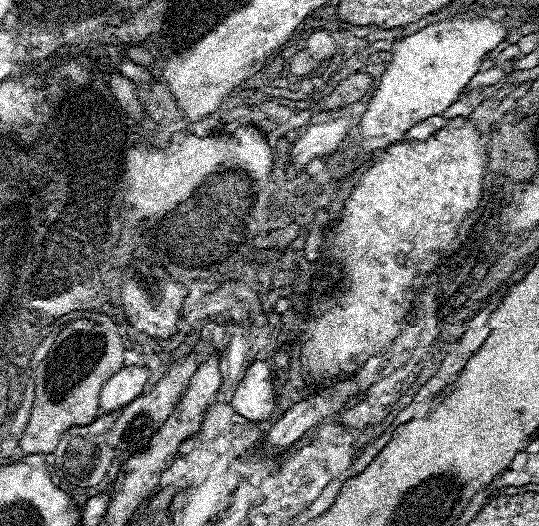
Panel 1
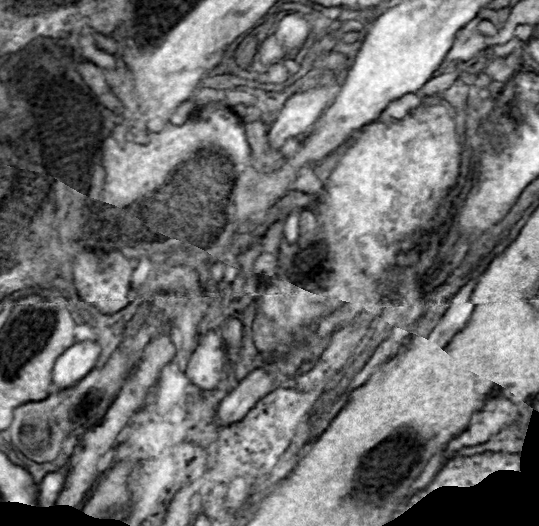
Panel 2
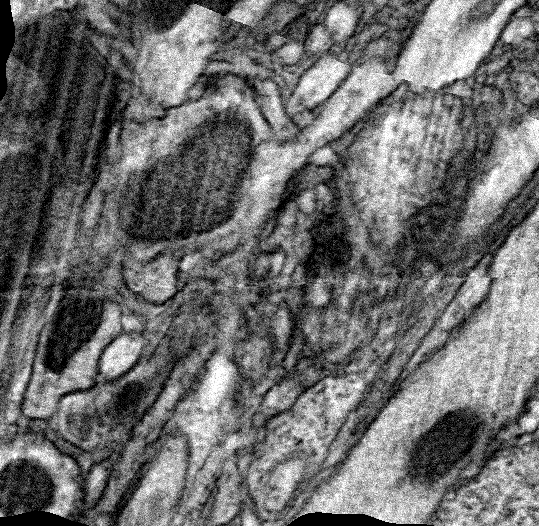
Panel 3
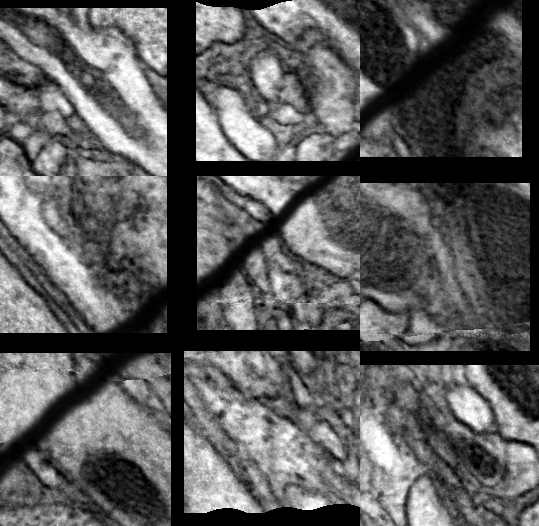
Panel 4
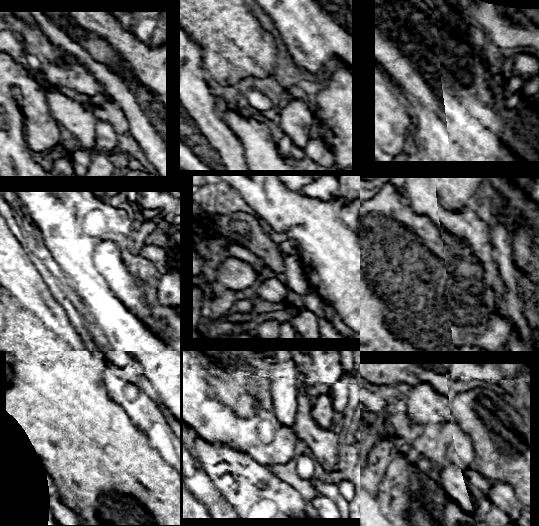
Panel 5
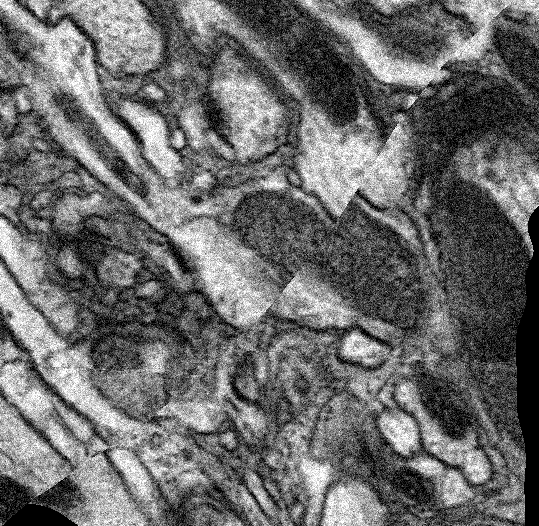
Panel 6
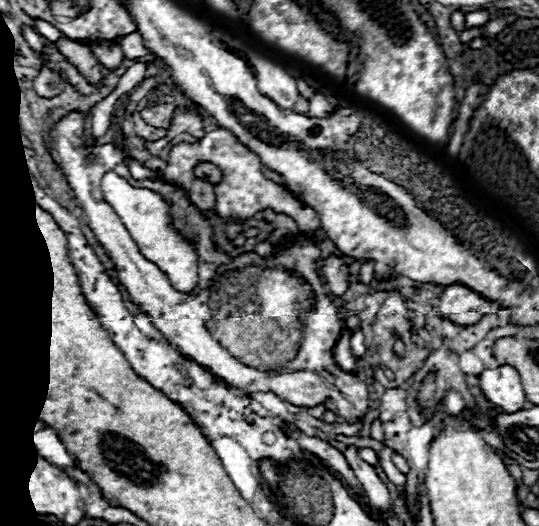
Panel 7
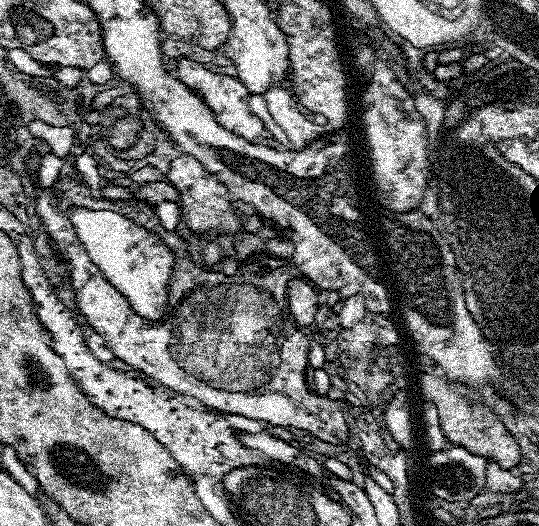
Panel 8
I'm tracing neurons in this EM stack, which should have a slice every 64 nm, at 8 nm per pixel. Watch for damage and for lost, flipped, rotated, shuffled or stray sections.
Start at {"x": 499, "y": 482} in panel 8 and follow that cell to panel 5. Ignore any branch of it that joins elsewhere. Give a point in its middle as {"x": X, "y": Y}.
{"x": 506, "y": 509}

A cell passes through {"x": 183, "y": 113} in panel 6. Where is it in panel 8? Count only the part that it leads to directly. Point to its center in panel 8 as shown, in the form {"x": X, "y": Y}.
{"x": 282, "y": 106}

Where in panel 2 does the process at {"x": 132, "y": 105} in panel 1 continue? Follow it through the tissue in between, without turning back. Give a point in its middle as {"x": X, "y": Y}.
{"x": 91, "y": 76}

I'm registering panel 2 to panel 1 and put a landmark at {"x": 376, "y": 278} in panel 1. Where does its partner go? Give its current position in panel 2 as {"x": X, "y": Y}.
{"x": 357, "y": 258}

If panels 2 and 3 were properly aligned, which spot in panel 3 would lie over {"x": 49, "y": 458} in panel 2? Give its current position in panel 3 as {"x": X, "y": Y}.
{"x": 98, "y": 447}

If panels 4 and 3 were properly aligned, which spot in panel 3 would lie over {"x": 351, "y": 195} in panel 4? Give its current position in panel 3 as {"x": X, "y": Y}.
{"x": 203, "y": 174}

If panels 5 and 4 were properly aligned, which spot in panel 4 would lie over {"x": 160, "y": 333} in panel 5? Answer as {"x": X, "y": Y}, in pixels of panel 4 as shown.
{"x": 121, "y": 288}

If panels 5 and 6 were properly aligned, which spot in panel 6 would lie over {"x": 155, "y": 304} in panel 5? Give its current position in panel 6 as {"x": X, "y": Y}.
{"x": 48, "y": 279}

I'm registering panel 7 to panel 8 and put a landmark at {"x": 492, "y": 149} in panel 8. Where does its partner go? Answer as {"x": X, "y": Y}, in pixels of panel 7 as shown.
{"x": 512, "y": 112}

